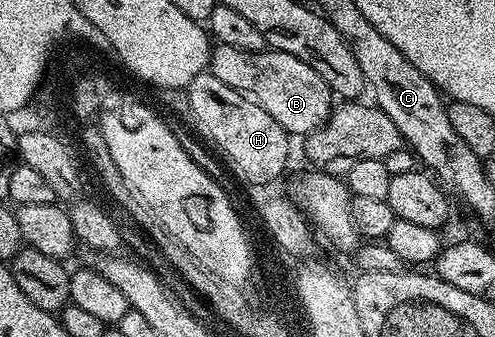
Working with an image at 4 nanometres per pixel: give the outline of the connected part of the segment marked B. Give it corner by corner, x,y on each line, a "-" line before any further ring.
217,45
210,59
210,72
222,80
222,84
230,84
234,92
259,102
292,136
314,133
334,109
334,95
326,80
322,80
322,76
318,76
310,64
302,64
298,56
290,56
290,52
271,48
242,52
242,48

